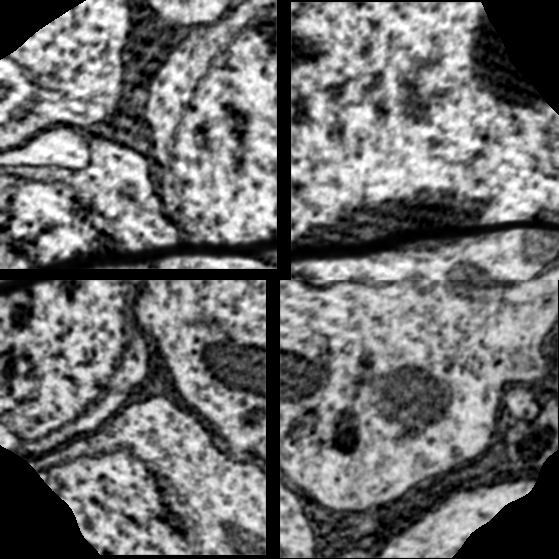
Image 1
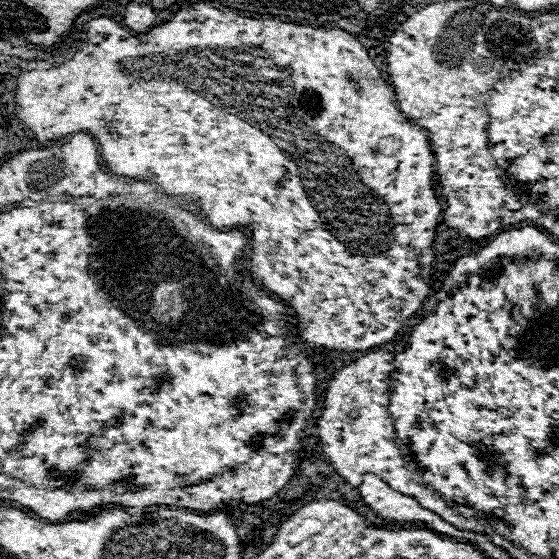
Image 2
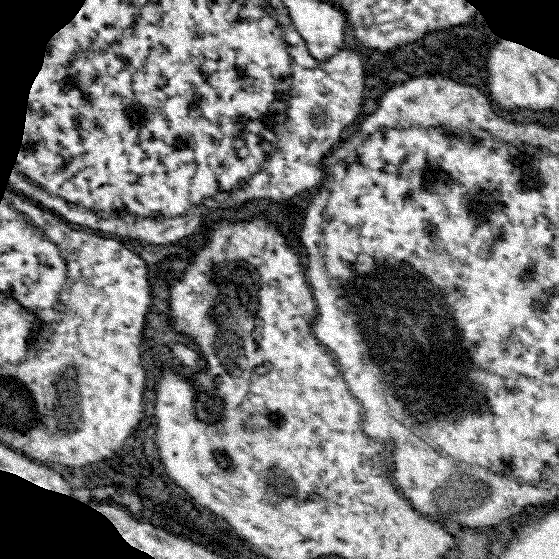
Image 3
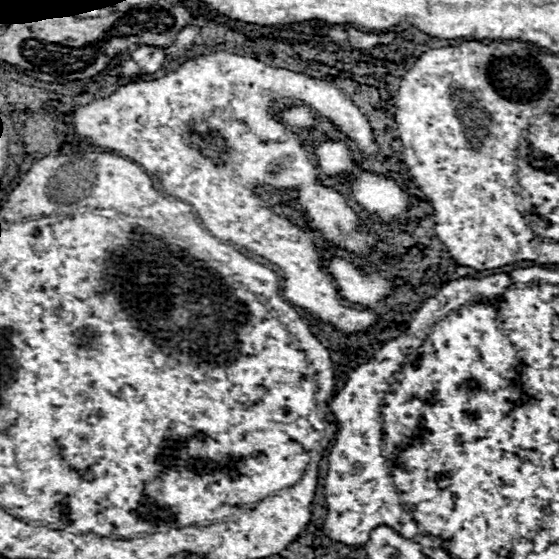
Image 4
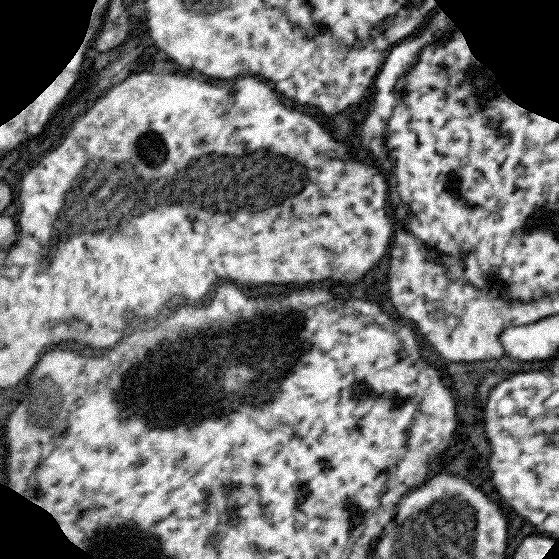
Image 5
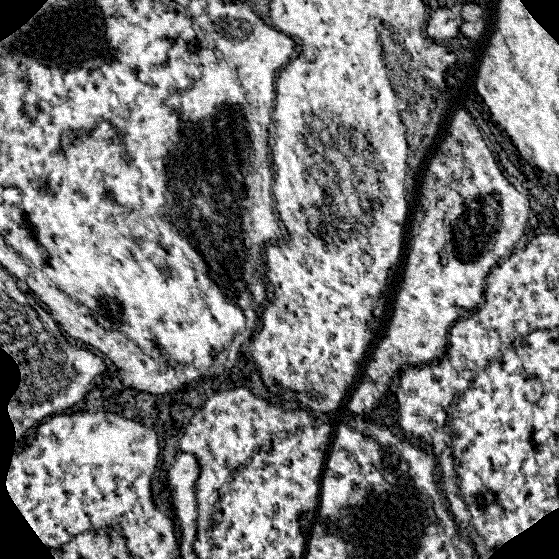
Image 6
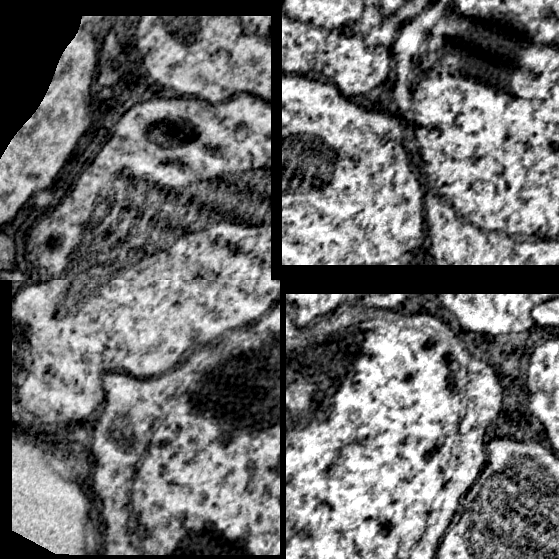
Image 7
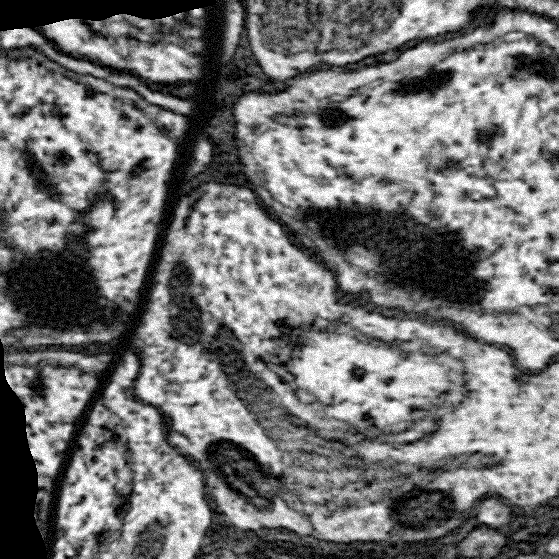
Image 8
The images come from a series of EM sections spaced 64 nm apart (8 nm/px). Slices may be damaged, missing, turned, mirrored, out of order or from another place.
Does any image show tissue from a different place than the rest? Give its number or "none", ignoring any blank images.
none

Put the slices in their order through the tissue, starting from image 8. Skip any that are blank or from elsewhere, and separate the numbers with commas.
8, 6, 7, 2, 5, 1, 3, 4

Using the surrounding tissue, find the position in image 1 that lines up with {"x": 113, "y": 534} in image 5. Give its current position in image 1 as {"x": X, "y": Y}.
{"x": 516, "y": 100}

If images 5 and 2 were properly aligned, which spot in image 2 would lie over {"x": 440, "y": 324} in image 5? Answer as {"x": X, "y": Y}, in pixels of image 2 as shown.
{"x": 342, "y": 425}

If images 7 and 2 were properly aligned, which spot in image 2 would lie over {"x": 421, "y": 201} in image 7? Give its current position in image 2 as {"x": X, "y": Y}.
{"x": 386, "y": 342}

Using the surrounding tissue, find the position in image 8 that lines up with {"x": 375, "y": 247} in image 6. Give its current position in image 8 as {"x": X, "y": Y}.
{"x": 292, "y": 376}

